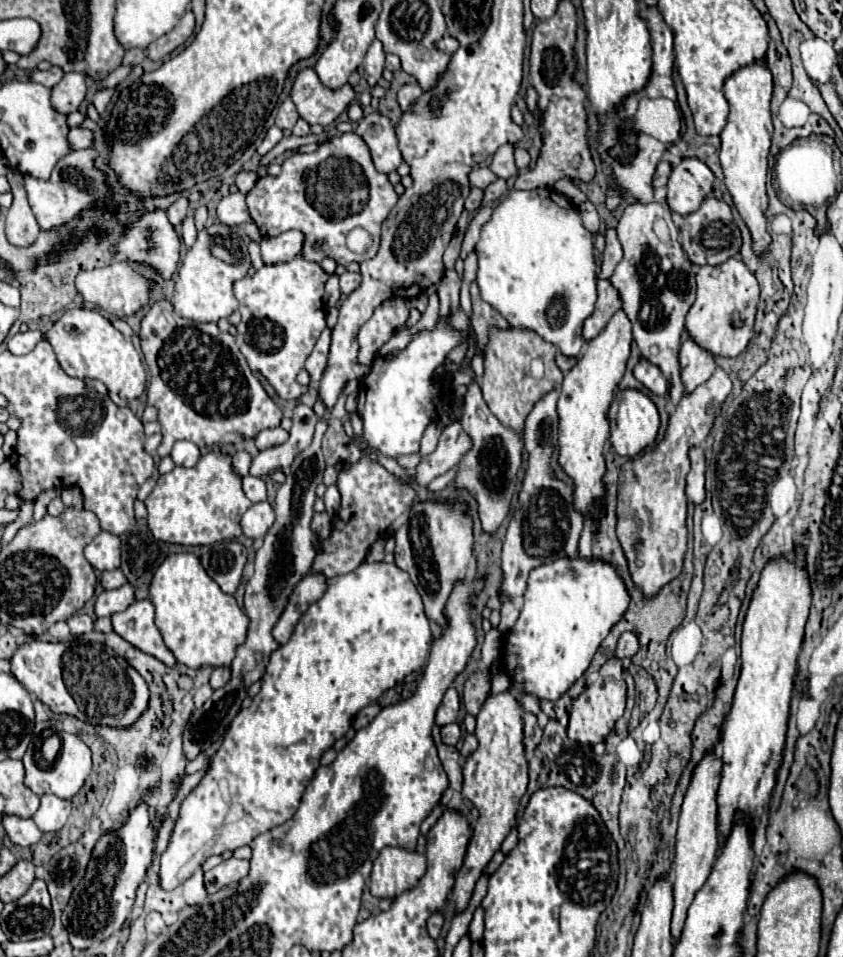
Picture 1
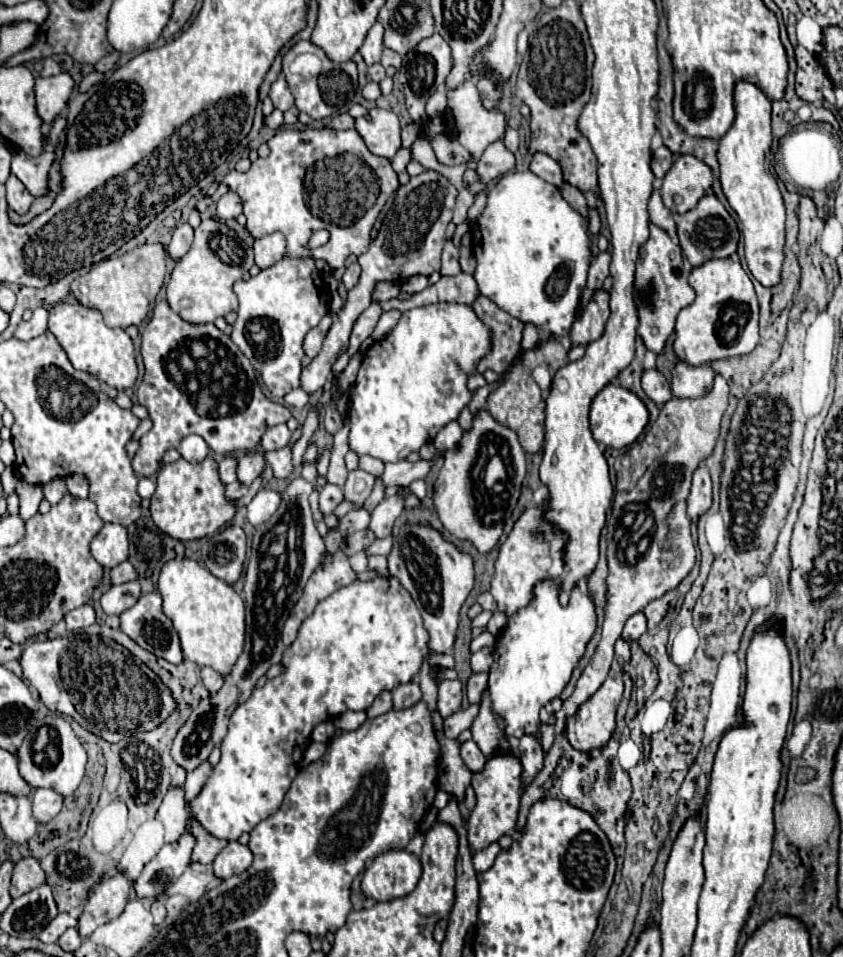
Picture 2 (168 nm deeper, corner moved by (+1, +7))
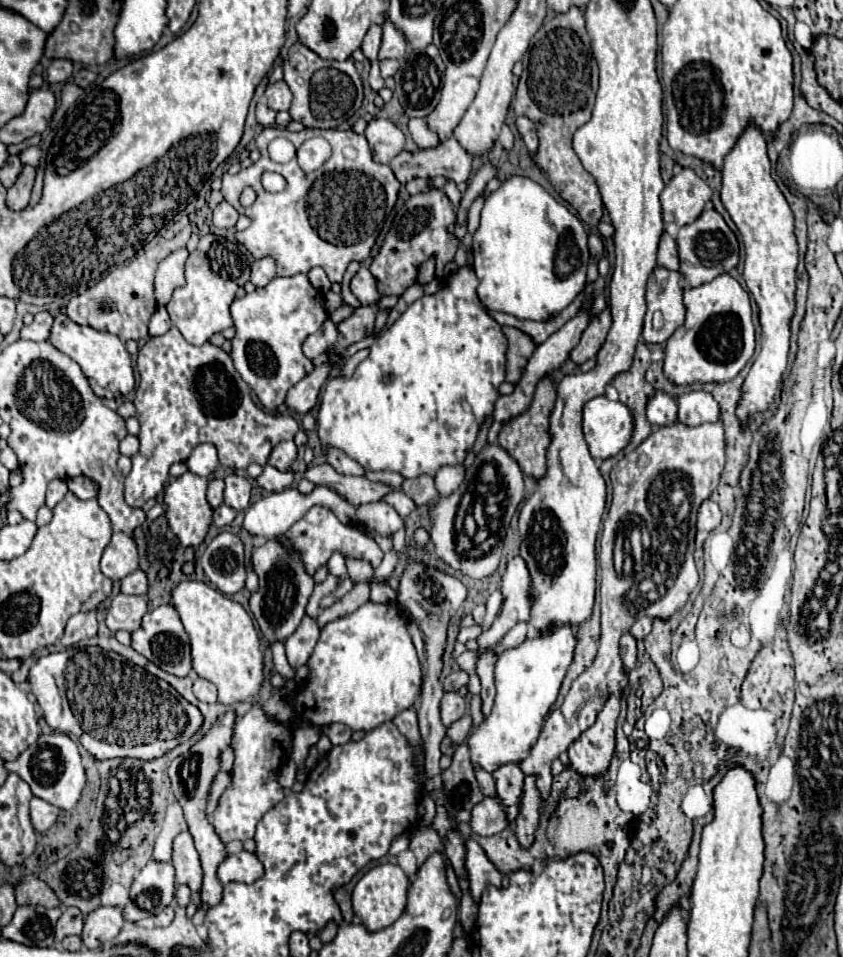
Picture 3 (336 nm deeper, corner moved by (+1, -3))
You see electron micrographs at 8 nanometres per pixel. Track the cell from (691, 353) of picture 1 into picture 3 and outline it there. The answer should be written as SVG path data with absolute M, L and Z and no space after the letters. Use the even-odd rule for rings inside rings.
M690 391L678 397L678 419L688 427L702 423L716 423L720 409L714 397L706 391Z

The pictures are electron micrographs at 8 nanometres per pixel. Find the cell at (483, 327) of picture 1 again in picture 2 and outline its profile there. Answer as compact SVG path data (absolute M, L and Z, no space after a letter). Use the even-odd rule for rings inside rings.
M482 295L476 297L472 309L476 311L478 319L490 329L492 335L492 349L486 357L478 361L476 373L484 373L486 369L502 373L508 367L508 361L520 351L524 323L510 317L508 313L484 313L490 311L490 301Z

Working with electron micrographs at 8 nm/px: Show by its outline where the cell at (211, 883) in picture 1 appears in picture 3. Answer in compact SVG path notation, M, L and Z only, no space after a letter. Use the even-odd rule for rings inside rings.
M240 851L236 855L228 855L218 867L218 879L226 885L232 881L254 883L264 875L264 867L254 853Z

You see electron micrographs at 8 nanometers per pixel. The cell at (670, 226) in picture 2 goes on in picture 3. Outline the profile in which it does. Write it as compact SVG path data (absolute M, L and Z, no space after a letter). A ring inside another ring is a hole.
M664 233L660 239L660 247L658 247L658 265L666 267L666 269L676 269L678 271L678 251L676 251L676 241Z

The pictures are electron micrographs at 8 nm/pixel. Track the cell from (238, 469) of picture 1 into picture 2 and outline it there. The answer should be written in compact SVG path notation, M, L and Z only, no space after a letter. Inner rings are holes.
M228 455L220 461L220 479L222 483L234 483L236 481L236 463L238 459L234 455Z

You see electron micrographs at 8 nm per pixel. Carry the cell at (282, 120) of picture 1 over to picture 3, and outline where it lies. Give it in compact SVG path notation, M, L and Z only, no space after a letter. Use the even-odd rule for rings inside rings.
M276 81L276 83L268 85L264 95L266 95L266 101L268 101L270 109L274 109L274 111L288 111L290 109L292 93L290 93L290 89L284 81Z

